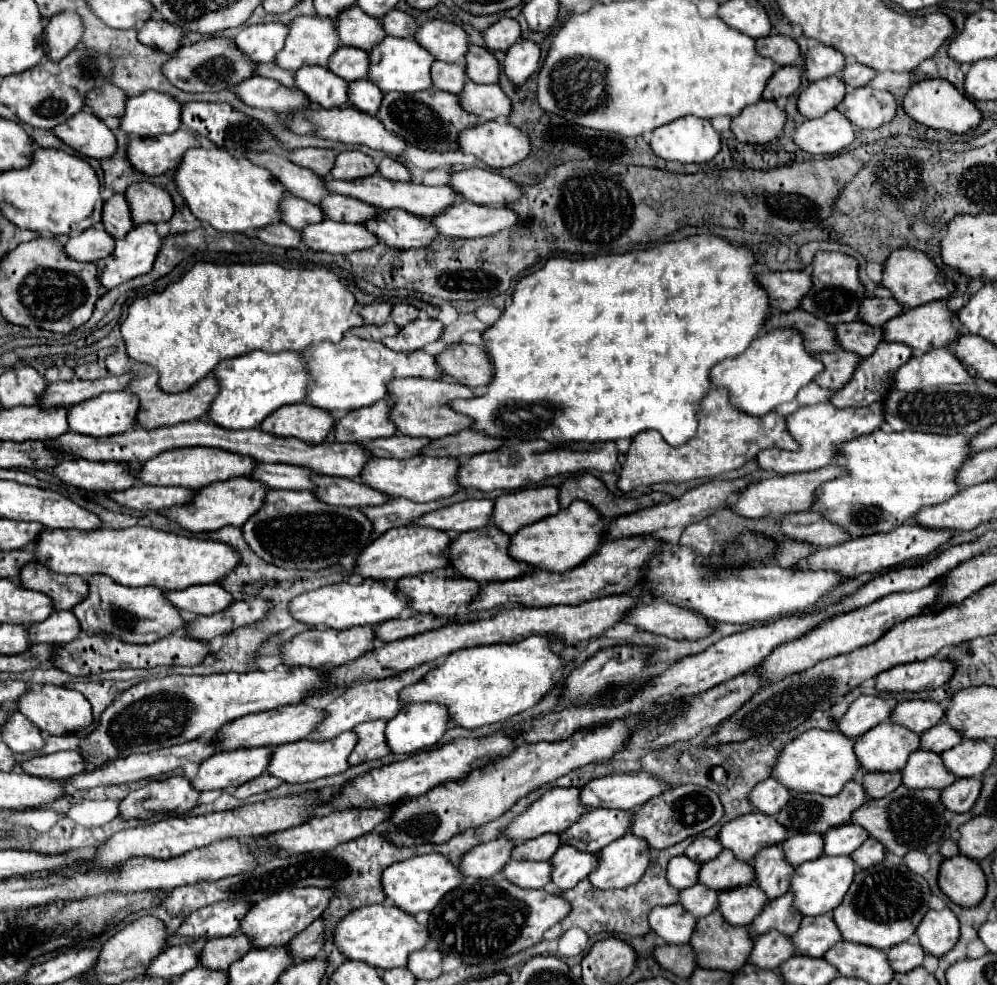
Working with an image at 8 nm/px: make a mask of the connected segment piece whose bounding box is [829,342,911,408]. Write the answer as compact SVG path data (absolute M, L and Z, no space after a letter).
M881 342L877 346L877 352L873 352L873 356L867 356L867 358L861 358L853 378L837 392L831 392L831 398L829 402L835 406L835 408L863 408L863 406L869 406L873 402L879 402L887 396L889 392L889 386L891 386L891 380L893 380L893 374L901 368L901 364L905 364L907 360L911 358L911 350L909 346L905 344L897 344L897 342Z

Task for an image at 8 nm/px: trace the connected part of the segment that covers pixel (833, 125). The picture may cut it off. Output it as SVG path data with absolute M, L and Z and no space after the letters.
M831 110L821 118L805 120L793 138L809 154L837 154L855 140L855 126L841 112Z

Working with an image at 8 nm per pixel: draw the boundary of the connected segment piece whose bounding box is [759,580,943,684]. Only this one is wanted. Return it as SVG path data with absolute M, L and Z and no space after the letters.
M935 580L933 584L921 588L921 590L915 590L915 592L897 592L897 594L889 594L865 608L859 608L855 612L847 612L847 614L841 614L833 620L827 620L825 624L813 628L809 634L805 634L803 638L799 640L793 640L789 644L783 644L779 648L775 648L767 658L765 662L761 662L761 668L759 672L765 674L765 680L767 684L771 682L777 682L789 674L795 674L795 672L801 672L801 670L807 670L811 668L813 664L817 664L819 660L825 660L825 658L831 658L831 656L837 656L837 654L845 654L845 652L851 652L853 648L861 648L865 644L873 644L875 640L879 640L889 628L893 628L895 624L915 616L915 614L921 614L925 608L933 606L935 602L939 602L939 596L941 596L941 582Z

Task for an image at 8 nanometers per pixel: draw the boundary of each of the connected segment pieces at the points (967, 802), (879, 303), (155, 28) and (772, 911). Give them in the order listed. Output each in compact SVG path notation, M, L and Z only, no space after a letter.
M959 778L957 784L951 784L941 792L941 802L947 810L969 812L981 794L981 778Z
M865 298L857 312L857 320L869 326L883 326L887 320L899 316L903 308L893 298Z
M157 18L145 22L145 26L139 30L139 40L143 44L167 54L175 54L181 48L183 36L185 30L177 28L177 24L169 24L167 20L157 20Z
M787 892L775 900L771 900L765 910L753 920L757 934L765 934L771 928L783 932L785 936L793 936L801 924L801 914L793 908L793 892Z

